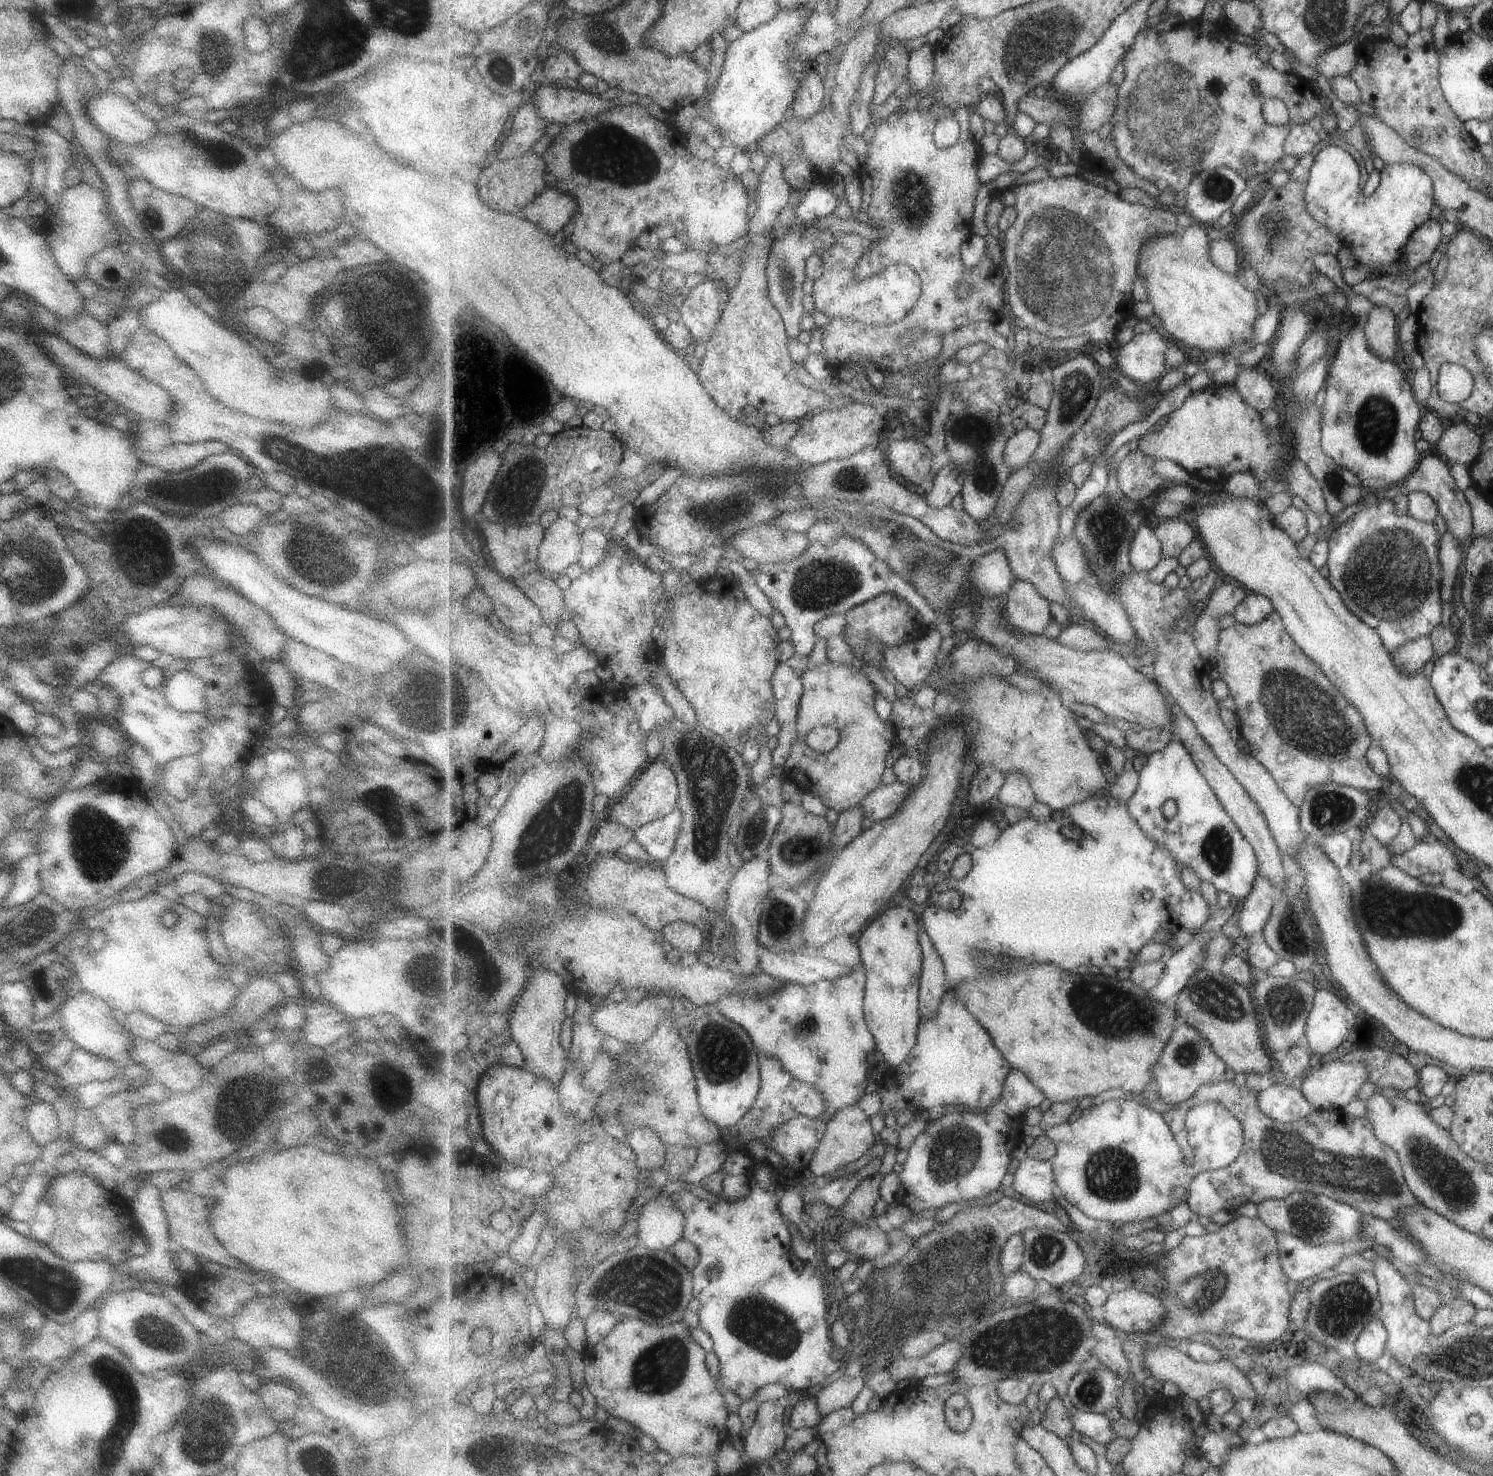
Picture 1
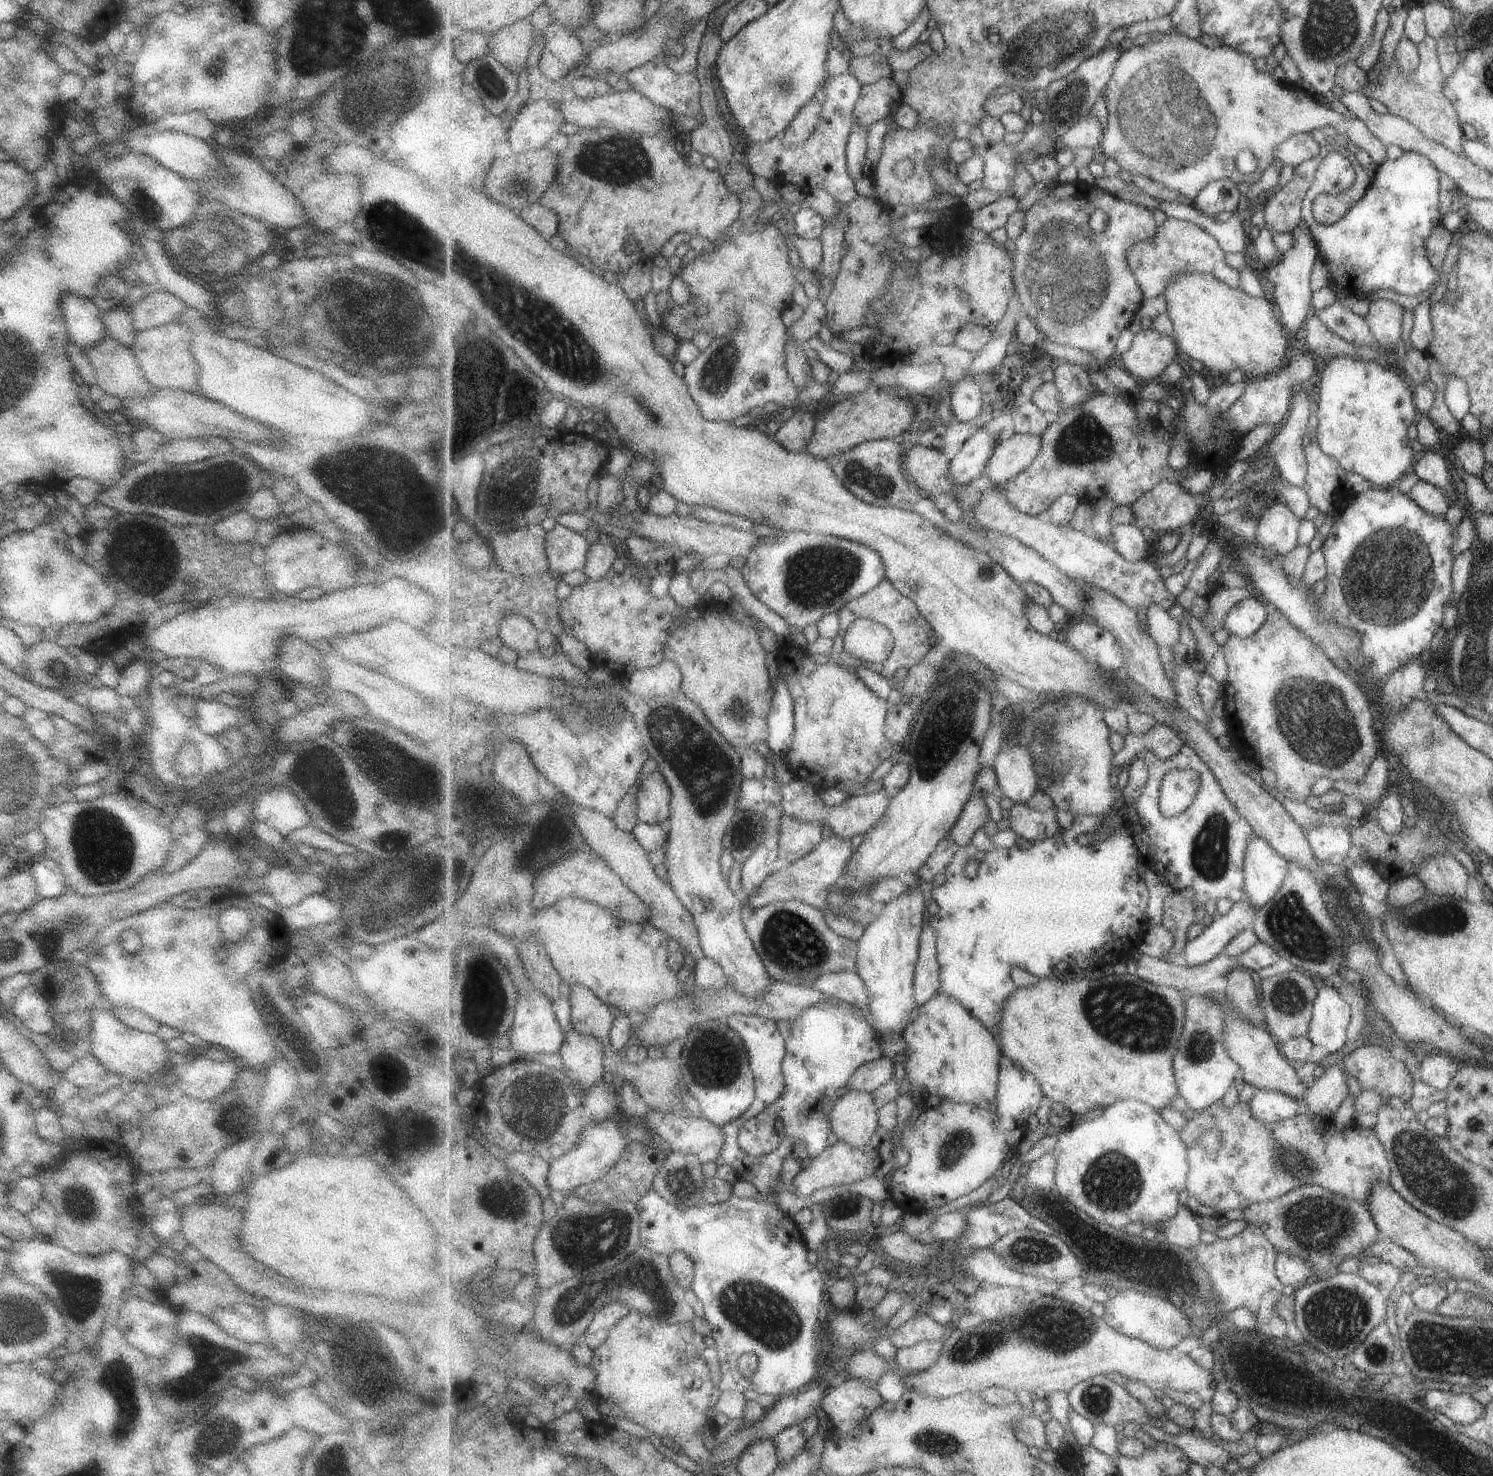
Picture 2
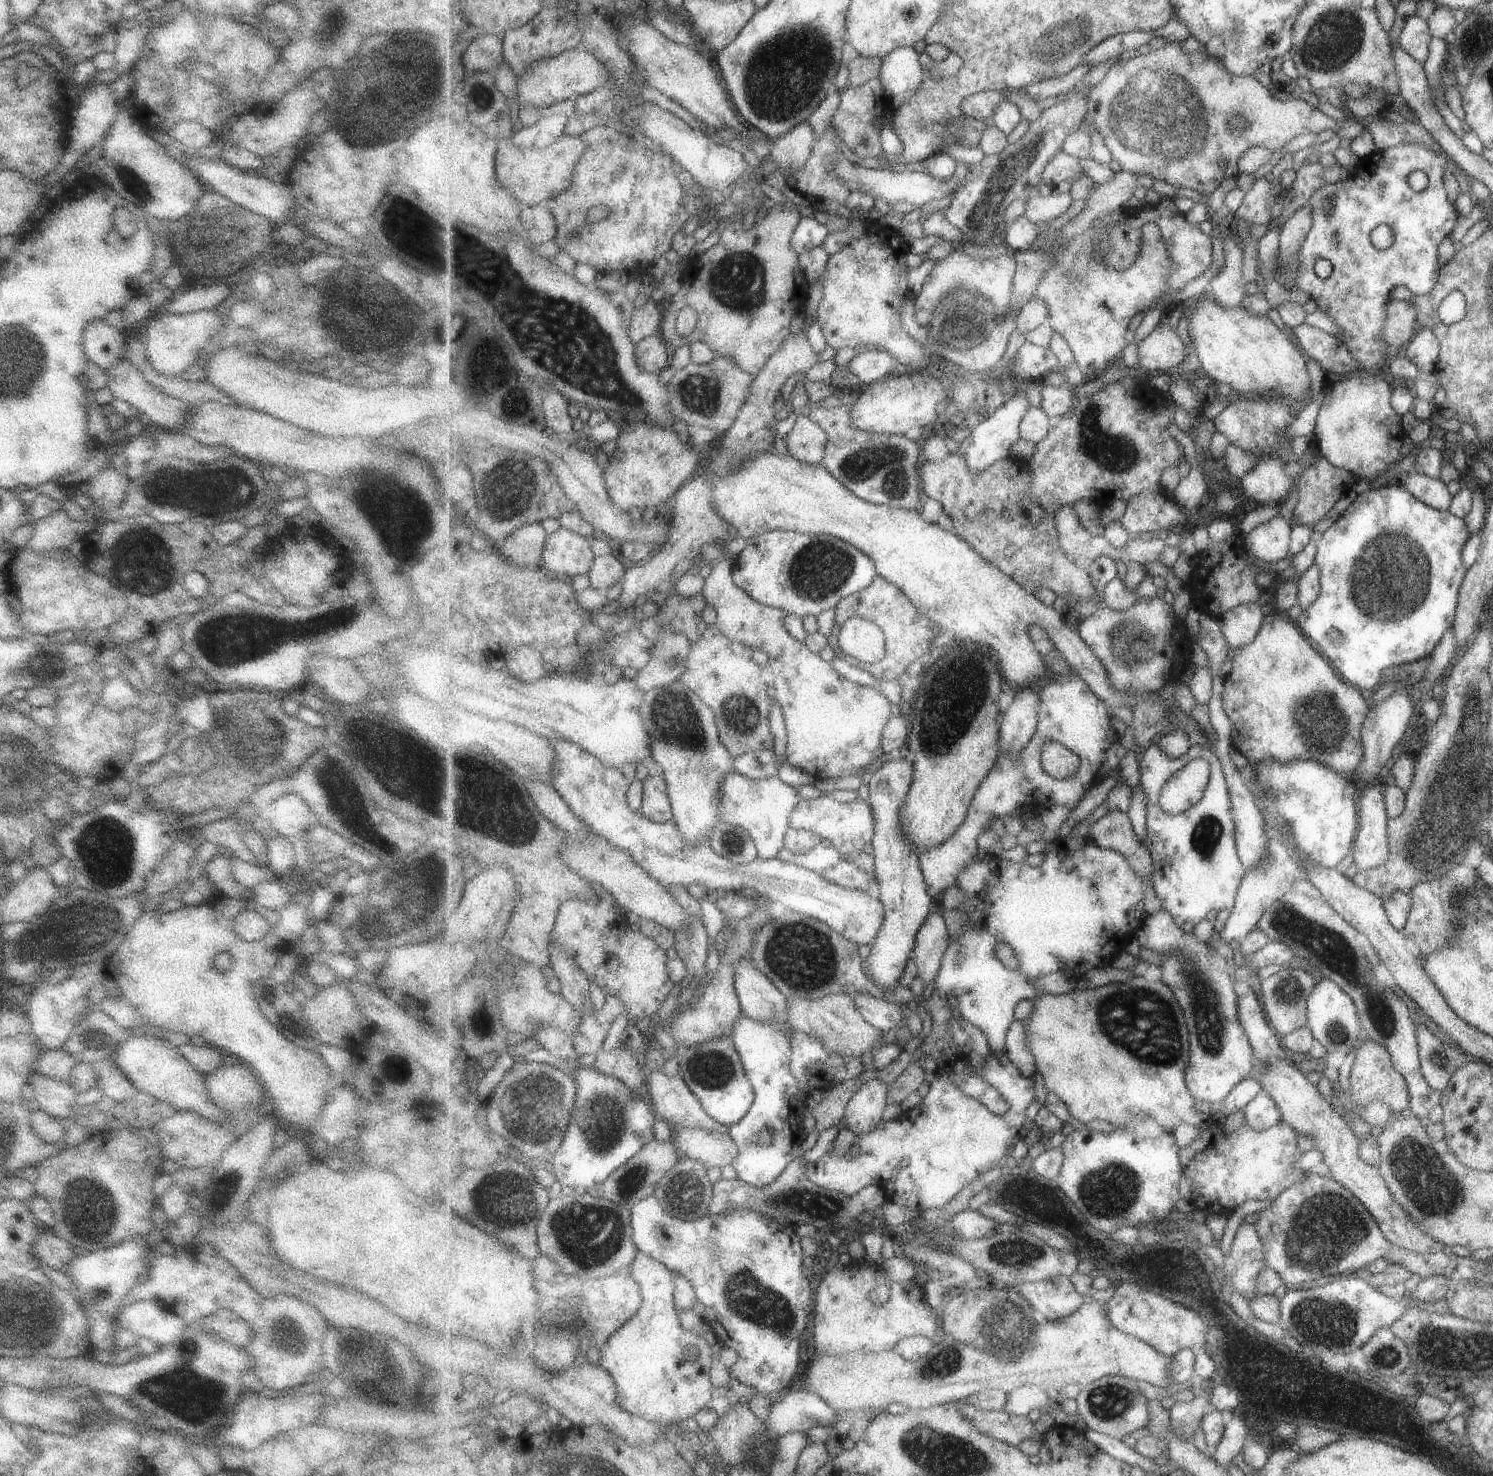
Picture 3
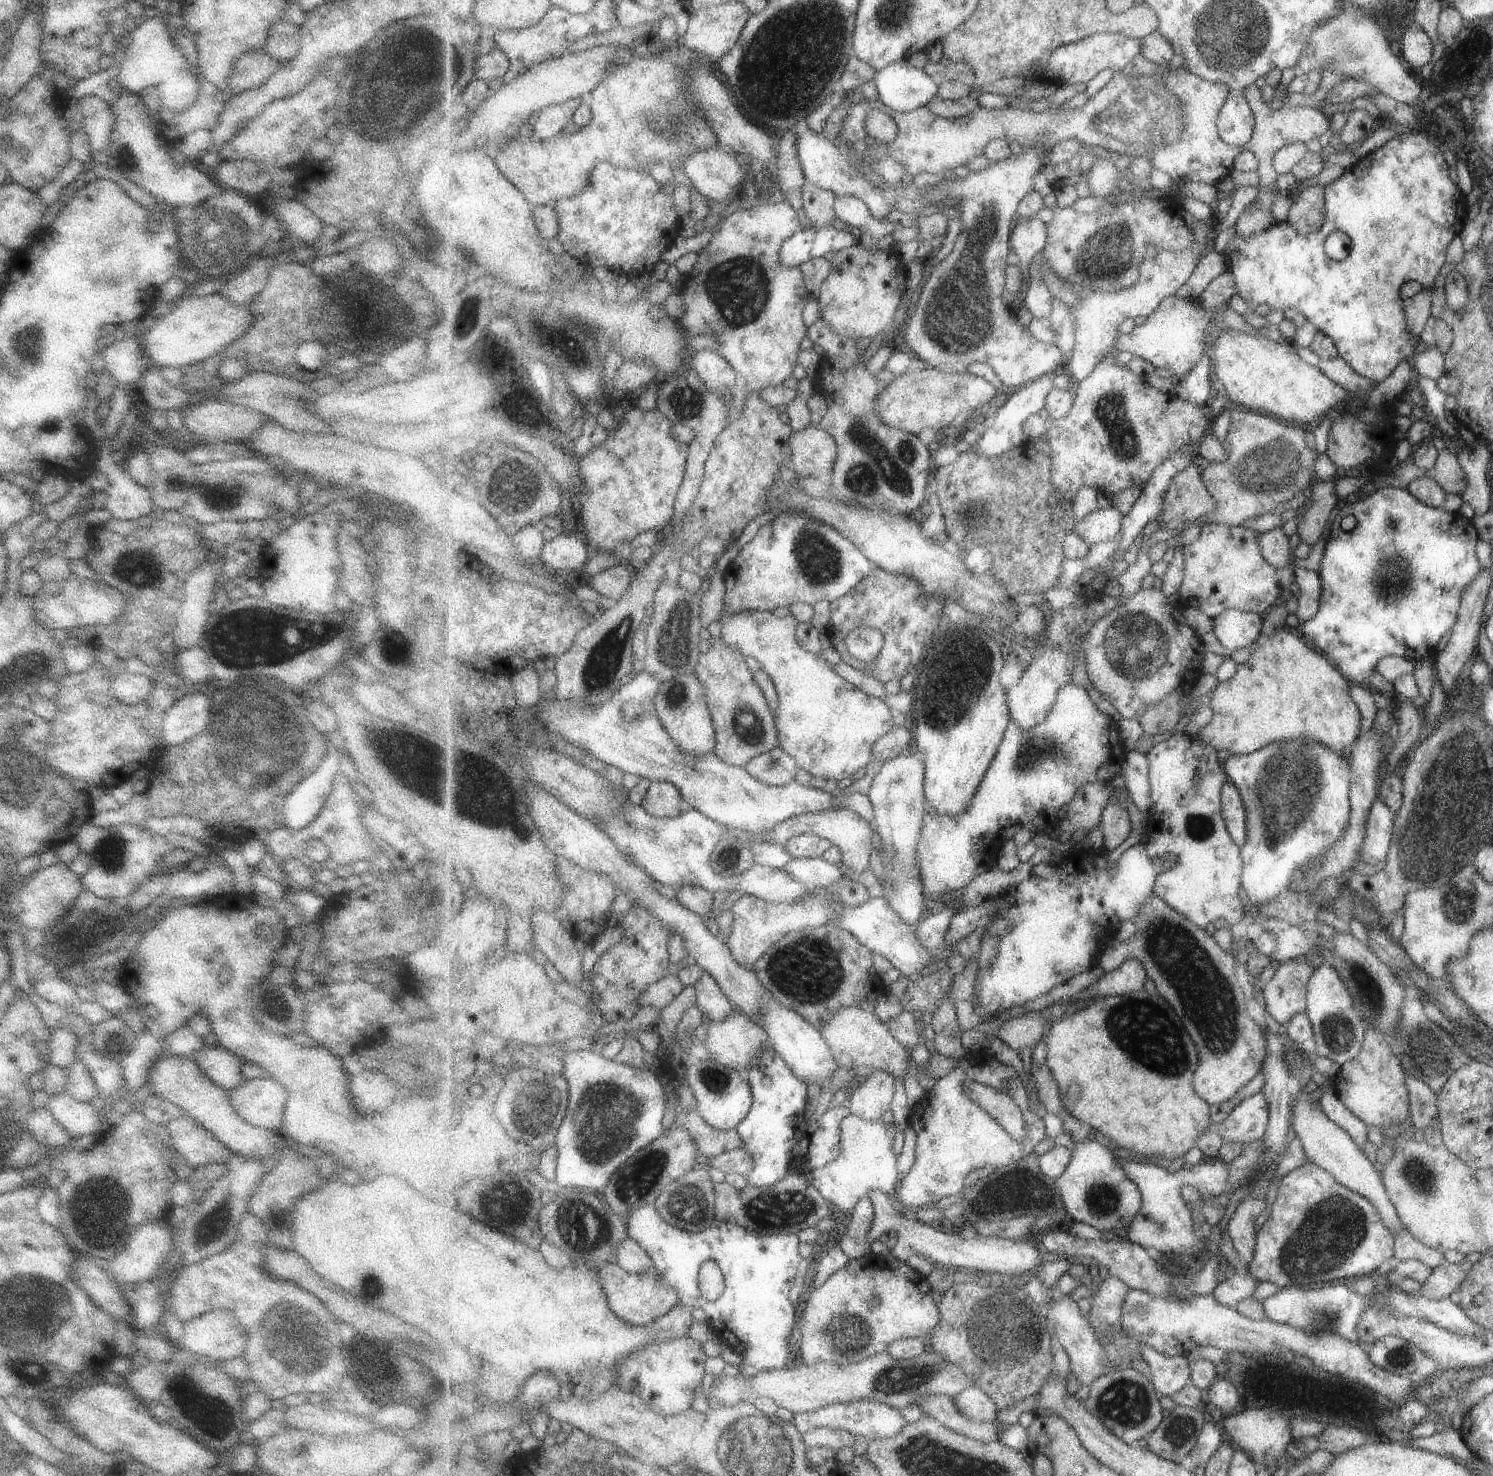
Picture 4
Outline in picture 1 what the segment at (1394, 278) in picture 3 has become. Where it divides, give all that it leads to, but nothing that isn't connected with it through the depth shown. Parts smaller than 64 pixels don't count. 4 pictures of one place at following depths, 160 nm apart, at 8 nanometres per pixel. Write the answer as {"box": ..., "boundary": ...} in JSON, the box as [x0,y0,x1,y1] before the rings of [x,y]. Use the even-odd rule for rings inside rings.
{"box":[1306,144,1434,277],"boundary":[[[1339,144],[1319,148],[1307,184],[1306,205],[1309,214],[1323,223],[1330,231],[1340,237],[1357,260],[1357,264],[1382,271],[1383,275],[1410,277],[1413,269],[1401,269],[1402,251],[1412,232],[1429,219],[1429,210],[1434,204],[1432,199],[1432,182],[1429,176],[1417,165],[1407,163],[1384,164],[1379,171],[1379,184],[1374,191],[1364,196],[1359,189],[1359,173],[1355,159]]]}

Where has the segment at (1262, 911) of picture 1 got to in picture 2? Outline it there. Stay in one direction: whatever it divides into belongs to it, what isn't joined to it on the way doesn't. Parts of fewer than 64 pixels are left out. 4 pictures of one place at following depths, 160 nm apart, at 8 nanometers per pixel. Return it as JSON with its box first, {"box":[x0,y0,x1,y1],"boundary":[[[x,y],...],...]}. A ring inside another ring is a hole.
{"box":[1244,834,1290,908],"boundary":[[[1255,834],[1245,851],[1244,889],[1246,898],[1257,908],[1267,904],[1288,877],[1290,862],[1264,838]]]}

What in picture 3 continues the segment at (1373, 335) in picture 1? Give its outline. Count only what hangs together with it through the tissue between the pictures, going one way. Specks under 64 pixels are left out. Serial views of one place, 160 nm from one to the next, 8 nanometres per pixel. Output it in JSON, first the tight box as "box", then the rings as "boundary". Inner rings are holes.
{"box":[1380,300,1416,350],"boundary":[[[1389,300],[1385,308],[1384,328],[1380,337],[1393,350],[1403,346],[1413,336],[1413,322],[1416,320],[1415,310],[1411,302]]]}

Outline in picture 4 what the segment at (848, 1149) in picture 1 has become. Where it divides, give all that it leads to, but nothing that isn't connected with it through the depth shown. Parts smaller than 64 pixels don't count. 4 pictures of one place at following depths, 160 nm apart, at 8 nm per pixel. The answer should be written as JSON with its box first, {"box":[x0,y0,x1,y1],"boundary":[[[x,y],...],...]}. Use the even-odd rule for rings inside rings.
{"box":[848,1070,895,1121],"boundary":[[[868,1070],[866,1080],[850,1096],[848,1110],[866,1121],[883,1119],[895,1096],[895,1079],[887,1071]]]}

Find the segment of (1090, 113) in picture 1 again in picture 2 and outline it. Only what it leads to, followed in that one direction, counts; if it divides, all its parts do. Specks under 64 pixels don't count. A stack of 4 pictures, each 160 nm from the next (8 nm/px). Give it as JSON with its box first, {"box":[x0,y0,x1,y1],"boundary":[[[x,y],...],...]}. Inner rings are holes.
{"box":[1061,114,1104,150],"boundary":[[[1089,114],[1062,136],[1061,146],[1073,150],[1079,147],[1095,148],[1101,144],[1104,130],[1101,121]]]}

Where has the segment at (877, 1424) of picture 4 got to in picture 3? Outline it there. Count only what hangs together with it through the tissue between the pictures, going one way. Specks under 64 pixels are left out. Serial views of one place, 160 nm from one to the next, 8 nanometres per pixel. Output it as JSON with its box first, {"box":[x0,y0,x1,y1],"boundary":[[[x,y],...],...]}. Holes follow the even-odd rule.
{"box":[759,1389,839,1444],"boundary":[[[791,1389],[777,1397],[771,1414],[764,1420],[768,1432],[759,1436],[759,1442],[762,1444],[773,1436],[785,1436],[795,1431],[808,1431],[815,1425],[835,1428],[839,1418],[838,1412],[817,1395],[804,1391],[794,1393]]]}

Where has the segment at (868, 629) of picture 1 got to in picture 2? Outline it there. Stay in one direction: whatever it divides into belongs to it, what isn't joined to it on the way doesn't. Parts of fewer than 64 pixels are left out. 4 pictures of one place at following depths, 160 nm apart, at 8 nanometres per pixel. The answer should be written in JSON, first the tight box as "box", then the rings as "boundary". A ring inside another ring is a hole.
{"box":[829,580,938,681],"boundary":[[[889,580],[881,581],[877,587],[872,588],[871,591],[866,592],[862,597],[851,600],[838,613],[840,614],[842,631],[841,634],[834,638],[834,649],[829,654],[830,661],[834,664],[844,665],[845,667],[854,666],[856,668],[863,666],[864,661],[856,659],[844,649],[844,634],[848,626],[851,626],[855,622],[855,619],[873,619],[885,625],[893,638],[893,652],[889,656],[890,659],[887,658],[885,662],[882,662],[881,670],[877,670],[879,674],[892,681],[898,668],[905,667],[905,664],[917,664],[921,662],[927,651],[938,642],[934,628],[926,618],[923,618],[919,614],[915,602],[911,598],[899,594],[899,590]]]}

